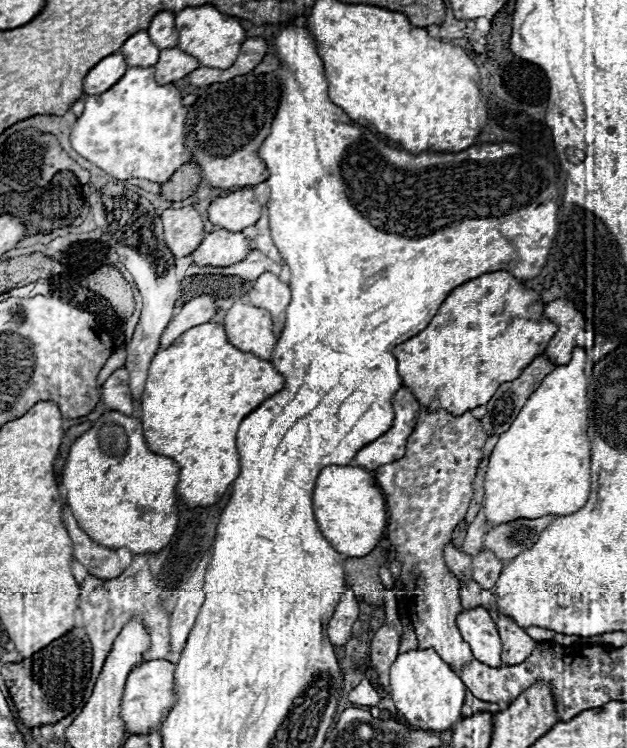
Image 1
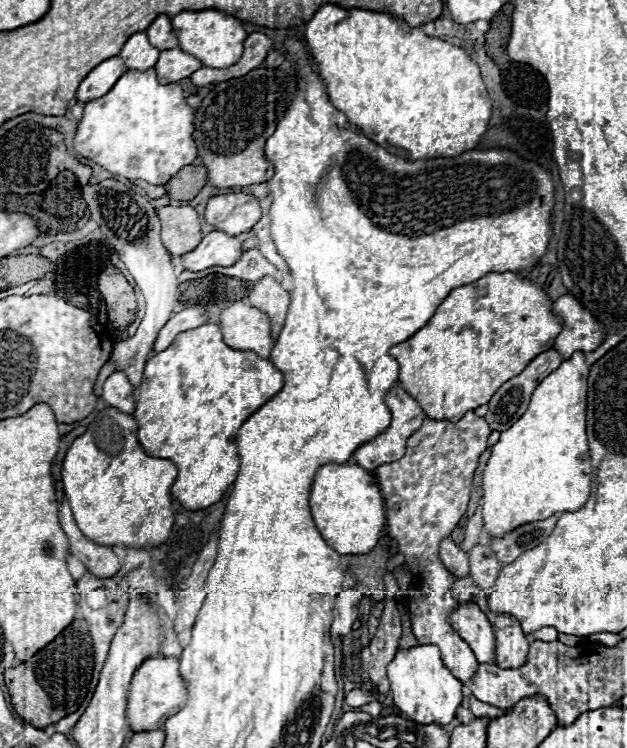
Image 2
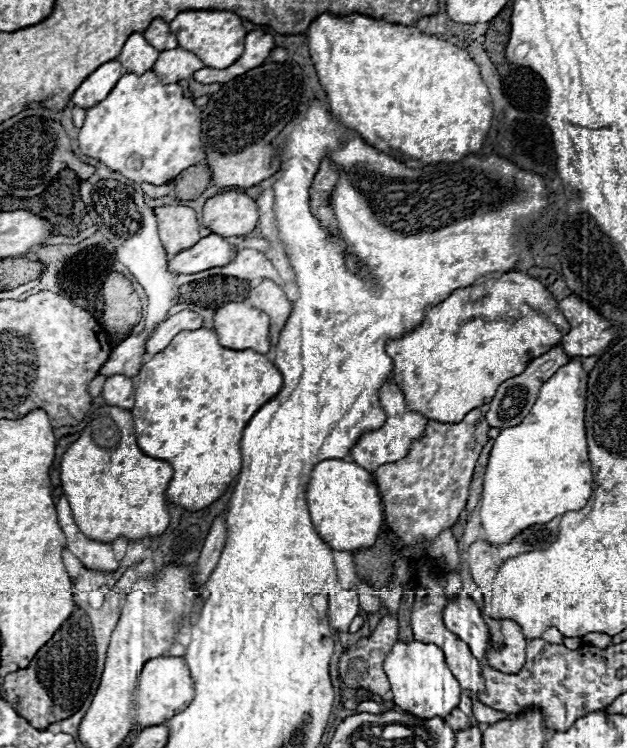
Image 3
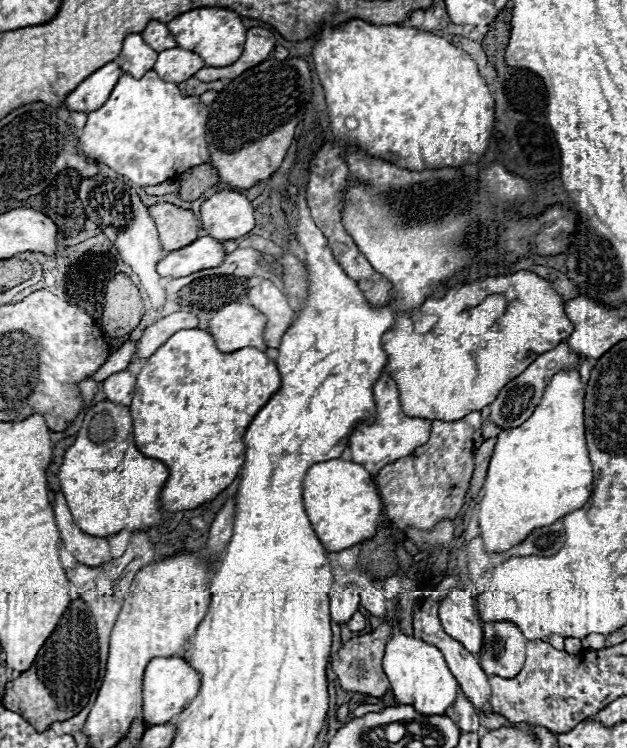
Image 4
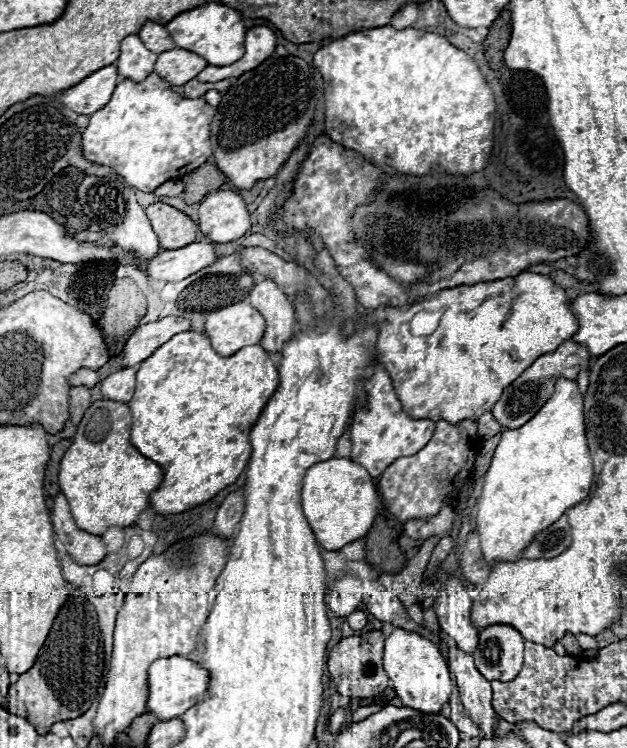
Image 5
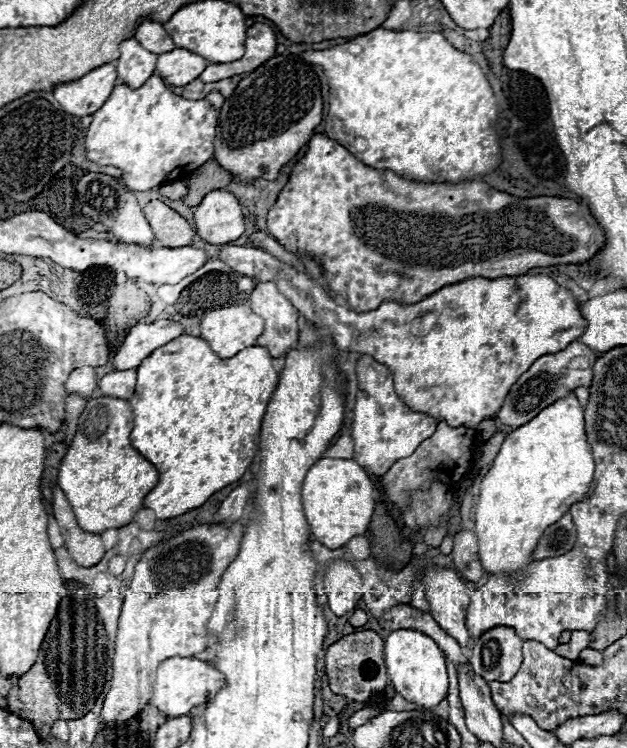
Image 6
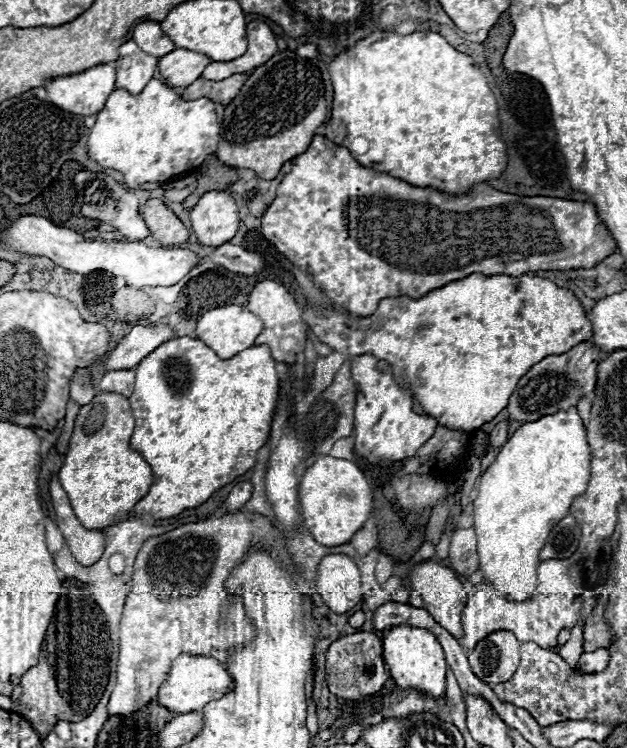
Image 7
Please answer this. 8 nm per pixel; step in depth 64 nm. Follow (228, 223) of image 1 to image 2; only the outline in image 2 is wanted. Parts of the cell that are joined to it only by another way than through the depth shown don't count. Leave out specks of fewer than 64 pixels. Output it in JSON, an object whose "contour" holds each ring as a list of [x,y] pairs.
{"contour":[[[220,194],[208,200],[204,220],[216,230],[238,236],[246,230],[252,230],[252,226],[260,220],[260,206],[252,194]]]}

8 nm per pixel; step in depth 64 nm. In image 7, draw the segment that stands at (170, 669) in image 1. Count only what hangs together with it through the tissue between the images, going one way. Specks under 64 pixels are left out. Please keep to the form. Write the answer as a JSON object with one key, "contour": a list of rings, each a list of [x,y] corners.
{"contour":[[[182,654],[174,660],[164,684],[158,690],[156,700],[164,706],[170,708],[176,714],[186,714],[186,712],[198,712],[202,710],[208,702],[220,700],[228,692],[234,690],[234,678],[226,670],[222,662],[218,662],[212,656],[196,656],[196,654]]]}

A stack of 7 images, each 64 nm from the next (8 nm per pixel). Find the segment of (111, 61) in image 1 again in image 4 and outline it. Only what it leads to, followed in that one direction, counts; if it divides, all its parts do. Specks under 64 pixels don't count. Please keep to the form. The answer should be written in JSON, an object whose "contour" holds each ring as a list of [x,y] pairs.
{"contour":[[[110,62],[90,74],[82,84],[78,84],[64,100],[64,106],[72,112],[94,112],[98,110],[114,90],[114,84],[122,76],[120,66],[116,62]]]}

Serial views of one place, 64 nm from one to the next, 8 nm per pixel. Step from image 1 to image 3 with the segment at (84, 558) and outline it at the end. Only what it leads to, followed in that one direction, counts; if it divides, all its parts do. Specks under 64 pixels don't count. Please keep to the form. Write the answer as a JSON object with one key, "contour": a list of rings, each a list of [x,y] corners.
{"contour":[[[60,496],[58,504],[56,504],[56,510],[58,510],[58,522],[62,526],[62,532],[66,536],[66,548],[76,556],[80,558],[80,562],[90,568],[90,570],[104,570],[104,572],[114,572],[118,568],[118,562],[114,560],[114,554],[112,554],[112,548],[108,542],[96,542],[96,540],[90,540],[86,538],[78,526],[74,524],[74,518],[72,518],[72,510],[68,506],[68,500],[64,496]]]}

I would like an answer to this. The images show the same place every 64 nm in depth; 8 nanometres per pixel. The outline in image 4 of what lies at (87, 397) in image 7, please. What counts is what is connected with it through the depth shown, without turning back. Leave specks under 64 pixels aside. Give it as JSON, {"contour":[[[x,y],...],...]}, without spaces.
{"contour":[[[128,340],[118,352],[110,354],[108,362],[102,364],[102,368],[100,368],[98,372],[94,372],[94,376],[90,376],[90,380],[94,380],[94,382],[102,382],[108,376],[114,374],[114,372],[122,372],[122,370],[126,370],[128,364],[130,364],[130,356],[132,356],[132,354],[134,354],[134,342]]]}

